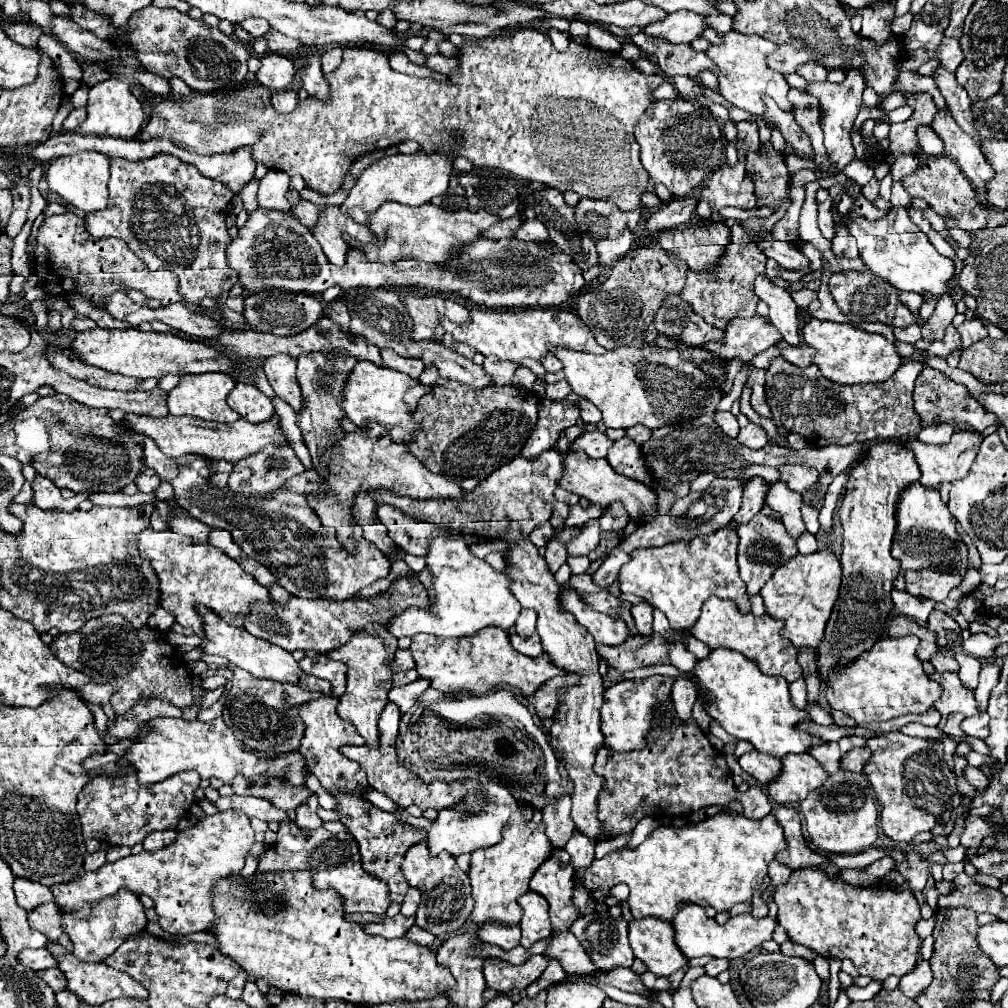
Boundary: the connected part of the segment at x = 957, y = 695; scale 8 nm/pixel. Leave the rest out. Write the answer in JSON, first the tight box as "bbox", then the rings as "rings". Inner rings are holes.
{"bbox":[929,672,977,731],"rings":[[[933,672],[929,678],[939,682],[943,686],[943,696],[933,704],[933,708],[941,714],[941,721],[937,728],[943,731],[943,727],[949,714],[961,712],[965,716],[977,714],[977,704],[973,698],[973,692],[963,688],[959,676],[955,672]]]}

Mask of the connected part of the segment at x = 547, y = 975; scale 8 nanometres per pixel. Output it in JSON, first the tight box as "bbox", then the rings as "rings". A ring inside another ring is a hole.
{"bbox":[527,960,565,998],"rings":[[[549,960],[549,966],[545,968],[545,972],[539,976],[539,980],[535,980],[535,984],[531,984],[531,986],[527,986],[527,996],[529,998],[535,998],[541,990],[545,990],[545,988],[551,988],[551,986],[555,986],[555,984],[559,984],[559,982],[563,982],[565,980],[565,972],[563,972],[563,968],[559,968],[559,962],[557,960]]]}

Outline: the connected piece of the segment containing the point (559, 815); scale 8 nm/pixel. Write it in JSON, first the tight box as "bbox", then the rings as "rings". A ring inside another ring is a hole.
{"bbox":[541,796,575,848],"rings":[[[561,796],[553,804],[547,804],[541,808],[543,822],[547,826],[545,832],[547,832],[547,838],[551,840],[553,848],[563,848],[563,844],[567,844],[567,840],[571,838],[571,832],[575,830],[575,824],[569,816],[569,810],[571,810],[569,796]]]}

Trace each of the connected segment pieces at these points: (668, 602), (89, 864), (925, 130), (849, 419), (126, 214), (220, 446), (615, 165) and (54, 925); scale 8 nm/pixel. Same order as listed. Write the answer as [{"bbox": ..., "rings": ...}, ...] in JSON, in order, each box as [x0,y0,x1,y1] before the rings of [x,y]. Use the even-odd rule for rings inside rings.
[{"bbox":[617,528,749,630],"rings":[[[723,528],[723,532],[697,536],[687,542],[637,548],[617,576],[619,588],[623,594],[635,594],[661,610],[673,630],[689,630],[701,614],[701,604],[713,594],[723,600],[733,600],[741,612],[749,612],[749,596],[737,570],[737,544],[737,532]]]},{"bbox":[83,850,105,870],"rings":[[[99,850],[95,854],[87,854],[87,858],[83,860],[83,870],[99,870],[105,864],[105,850]]]},{"bbox":[917,126,943,156],"rings":[[[919,126],[917,128],[917,138],[919,138],[919,146],[927,156],[939,156],[943,152],[943,142],[939,140],[939,136],[933,132],[931,126]]]},{"bbox":[767,358,923,444],"rings":[[[775,358],[767,370],[767,402],[773,412],[773,422],[789,432],[801,434],[809,442],[829,444],[875,444],[885,440],[913,438],[921,430],[921,420],[913,408],[913,384],[923,370],[923,364],[901,364],[895,376],[879,384],[831,384],[819,376],[815,366],[797,368],[783,358]]]},{"bbox":[85,156,237,306],"rings":[[[153,156],[147,160],[111,160],[111,180],[109,180],[109,200],[99,212],[85,216],[85,228],[91,236],[113,236],[123,240],[135,256],[139,256],[151,270],[173,268],[179,276],[179,292],[189,302],[199,306],[201,298],[215,298],[223,290],[235,284],[237,272],[227,264],[227,246],[231,242],[225,226],[225,216],[233,192],[227,192],[217,180],[199,176],[195,166],[183,164],[173,156]]]},{"bbox":[123,414,289,464],"rings":[[[125,414],[123,418],[125,426],[137,434],[149,436],[159,450],[165,456],[187,456],[187,454],[199,454],[203,458],[215,458],[215,460],[227,460],[231,464],[239,462],[243,456],[249,456],[251,452],[259,452],[259,448],[265,448],[267,444],[289,444],[281,432],[279,418],[273,416],[271,420],[265,420],[263,424],[247,424],[243,418],[233,424],[221,424],[221,422],[207,422],[193,416],[137,416],[137,414]]]},{"bbox":[139,26,663,218],"rings":[[[521,26],[519,30],[515,30],[511,34],[495,34],[495,36],[489,36],[489,38],[477,38],[477,40],[475,38],[465,38],[463,40],[463,46],[461,46],[461,50],[457,54],[457,60],[459,60],[459,68],[455,72],[451,72],[445,82],[437,82],[433,78],[411,78],[411,76],[399,74],[399,72],[395,72],[395,70],[389,68],[389,58],[385,54],[381,54],[377,50],[351,48],[349,46],[343,52],[341,66],[327,76],[327,82],[329,82],[329,100],[325,100],[325,102],[309,96],[307,100],[299,102],[293,112],[289,112],[289,114],[277,114],[275,108],[273,108],[273,104],[271,104],[271,92],[267,88],[263,88],[263,84],[255,84],[255,82],[249,82],[243,88],[233,88],[233,90],[227,90],[227,92],[209,92],[209,94],[195,92],[191,96],[167,96],[159,104],[153,106],[151,118],[149,118],[147,126],[139,132],[139,138],[141,140],[165,138],[165,140],[171,140],[173,144],[179,144],[179,148],[187,148],[189,152],[195,152],[195,154],[231,154],[231,152],[237,152],[237,150],[241,150],[241,148],[247,146],[247,148],[251,148],[253,160],[257,164],[265,164],[271,170],[283,170],[289,176],[297,176],[299,174],[299,176],[303,176],[307,188],[311,188],[311,190],[315,190],[319,194],[333,194],[343,184],[343,170],[345,170],[345,176],[347,176],[351,164],[359,156],[363,156],[367,152],[383,150],[383,148],[395,146],[395,144],[405,142],[405,140],[419,142],[421,148],[425,148],[427,152],[437,150],[437,146],[439,146],[439,150],[445,150],[445,148],[449,148],[451,132],[463,130],[463,144],[461,144],[461,148],[457,148],[457,156],[469,158],[479,168],[489,166],[489,168],[507,170],[513,176],[519,176],[519,178],[525,178],[525,180],[531,180],[531,182],[545,182],[545,184],[557,188],[559,192],[573,190],[579,196],[587,196],[587,198],[611,198],[611,200],[615,200],[615,204],[619,204],[619,208],[623,208],[623,210],[637,210],[639,208],[641,214],[643,214],[643,218],[647,216],[647,208],[641,206],[641,194],[647,190],[649,176],[647,176],[647,170],[639,164],[639,146],[635,144],[633,128],[635,128],[639,116],[653,104],[651,90],[655,86],[659,86],[659,84],[663,84],[663,74],[647,76],[647,74],[639,72],[629,60],[621,58],[617,52],[595,50],[593,46],[587,46],[587,44],[583,46],[583,44],[571,42],[569,44],[569,50],[557,52],[553,48],[547,32],[543,32],[539,28],[533,28],[533,26]]]},{"bbox":[29,902,71,952],"rings":[[[55,902],[41,904],[41,906],[35,908],[33,912],[29,912],[29,926],[31,926],[33,930],[39,930],[41,934],[45,934],[51,942],[61,944],[67,952],[71,952],[71,940],[69,940],[69,936],[61,930]]]}]

